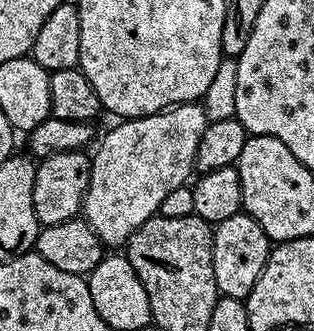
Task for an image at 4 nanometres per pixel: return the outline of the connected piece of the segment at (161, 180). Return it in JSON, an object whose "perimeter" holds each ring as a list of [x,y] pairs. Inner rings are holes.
{"perimeter":[[[201,103],[175,104],[152,116],[123,119],[115,123],[118,125],[102,141],[97,141],[81,215],[102,239],[103,245],[125,245],[144,222],[159,215],[164,198],[191,179],[200,134],[204,134],[207,123],[206,110]]]}

